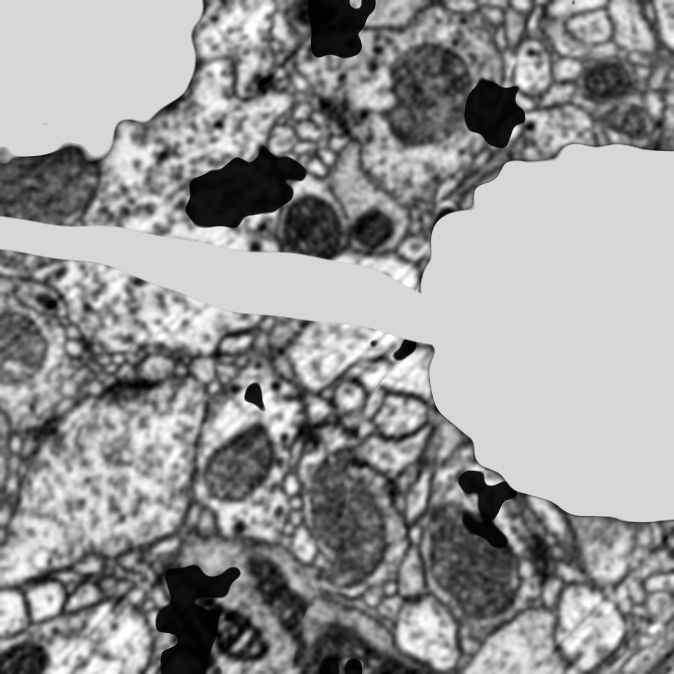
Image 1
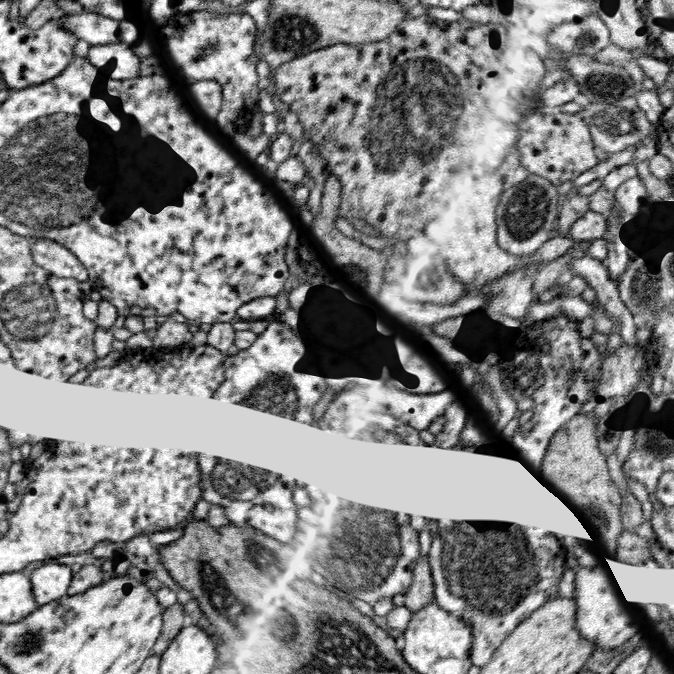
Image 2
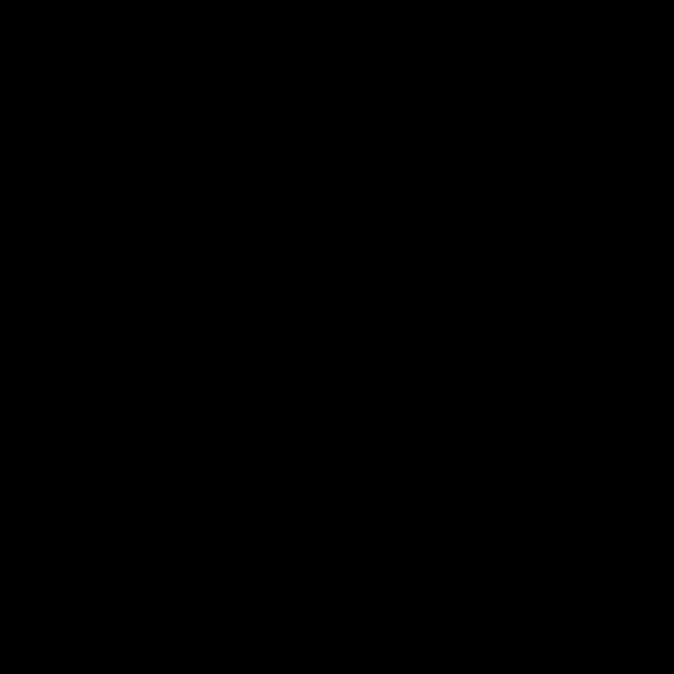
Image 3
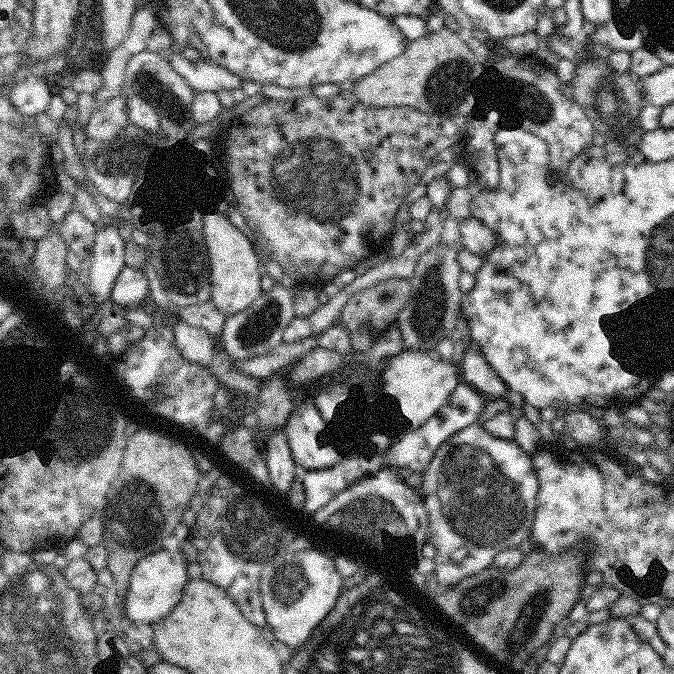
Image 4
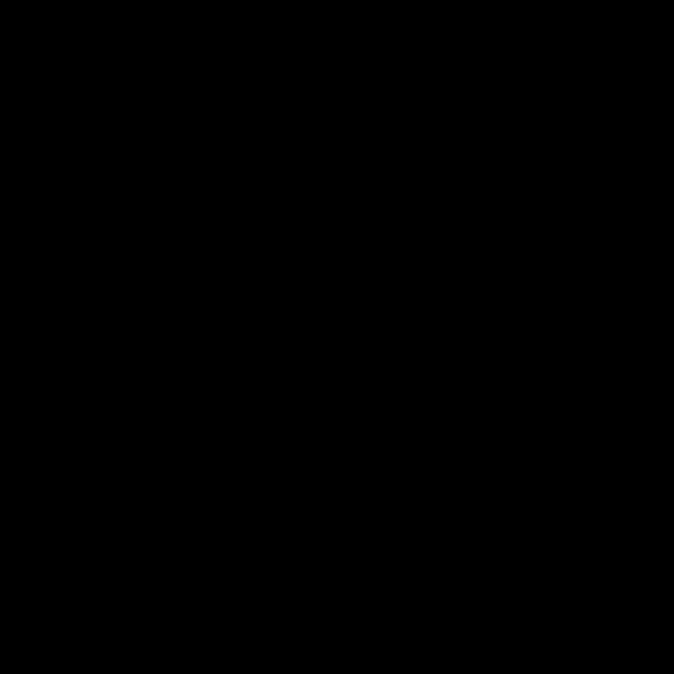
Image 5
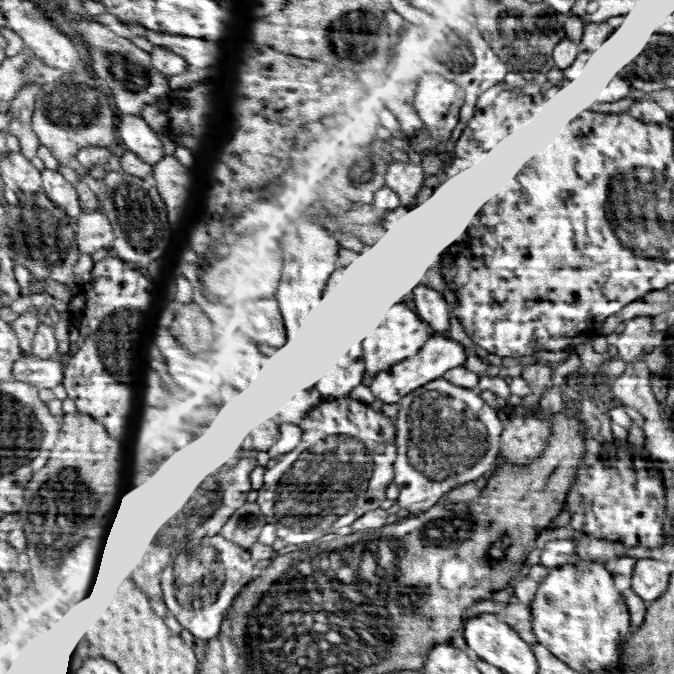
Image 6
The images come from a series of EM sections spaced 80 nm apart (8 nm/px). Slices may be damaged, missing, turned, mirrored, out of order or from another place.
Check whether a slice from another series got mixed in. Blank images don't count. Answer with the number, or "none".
none

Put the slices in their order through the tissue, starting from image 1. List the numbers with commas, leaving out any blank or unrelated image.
1, 2, 4, 6

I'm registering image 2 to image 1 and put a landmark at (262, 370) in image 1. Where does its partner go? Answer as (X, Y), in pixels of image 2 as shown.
(282, 337)

